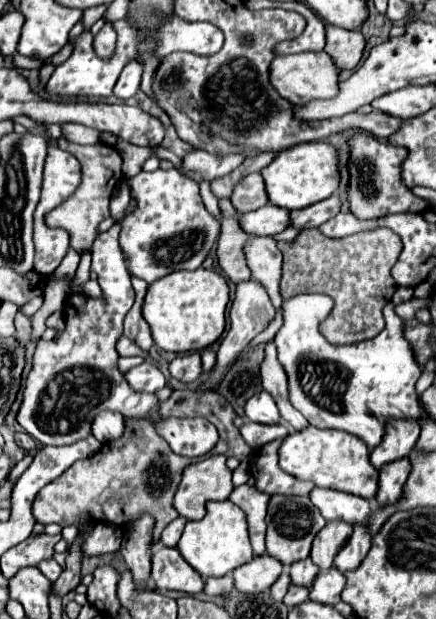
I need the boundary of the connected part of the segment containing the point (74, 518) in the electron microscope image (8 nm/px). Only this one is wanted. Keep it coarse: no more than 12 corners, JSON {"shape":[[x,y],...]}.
{"shape":[[148,421],[38,491],[32,515],[64,527],[160,531],[192,459]]}

